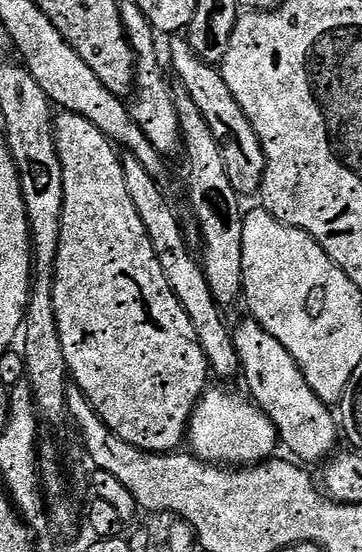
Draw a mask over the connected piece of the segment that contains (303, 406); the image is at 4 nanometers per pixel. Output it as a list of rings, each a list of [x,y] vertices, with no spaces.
[[[248,317],[232,331],[239,368],[248,387],[247,394],[260,411],[275,425],[277,438],[299,462],[319,464],[329,458],[340,439],[337,418],[329,404],[321,401],[310,389],[300,366],[272,334],[266,332],[254,317]]]

